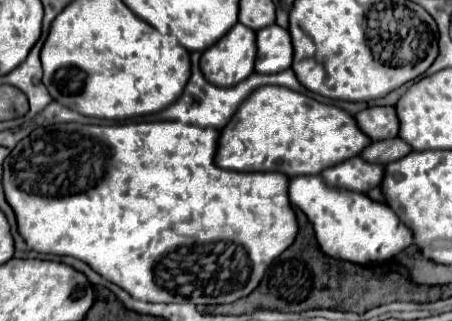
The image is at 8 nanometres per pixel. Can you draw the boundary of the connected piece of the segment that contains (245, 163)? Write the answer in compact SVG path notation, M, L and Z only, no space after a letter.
M269 85L253 91L245 99L245 103L241 103L233 119L221 129L215 165L221 169L233 169L233 171L277 171L287 177L319 175L323 169L333 167L345 159L351 159L353 155L359 155L369 143L371 139L367 135L361 135L355 119L343 109L319 103L287 87Z

